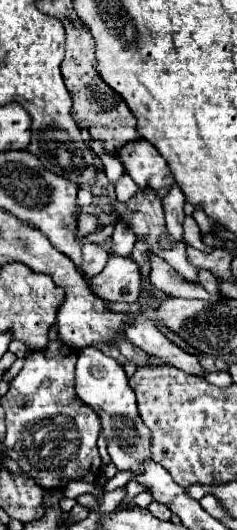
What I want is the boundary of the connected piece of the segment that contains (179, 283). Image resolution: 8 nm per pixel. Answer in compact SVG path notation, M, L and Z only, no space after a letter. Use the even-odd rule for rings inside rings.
M151 254L149 280L157 290L173 298L201 298L209 302L215 302L221 298L221 294L209 294L201 284L191 284L189 280L181 278L163 258L157 258L155 254Z

